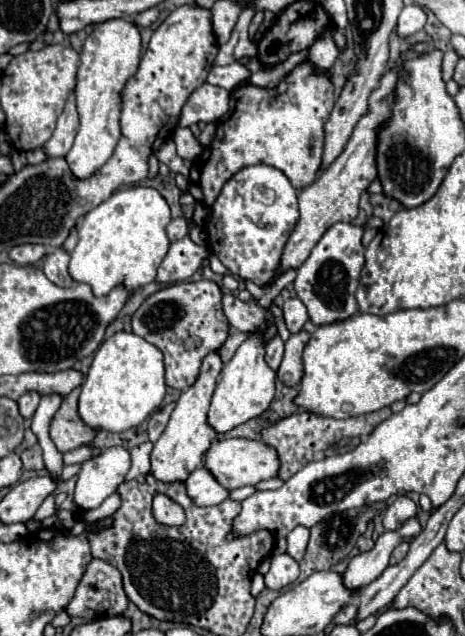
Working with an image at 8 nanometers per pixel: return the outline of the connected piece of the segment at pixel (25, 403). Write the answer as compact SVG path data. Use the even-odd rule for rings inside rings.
M27 391L27 393L23 393L23 395L19 397L19 401L17 401L21 415L23 415L23 417L31 417L31 415L35 413L37 405L39 405L39 399L41 399L41 395L39 395L37 391Z

